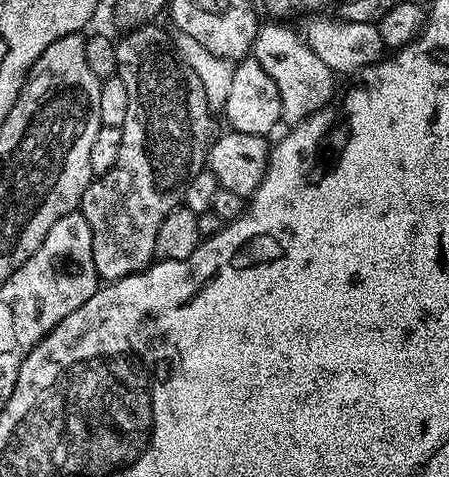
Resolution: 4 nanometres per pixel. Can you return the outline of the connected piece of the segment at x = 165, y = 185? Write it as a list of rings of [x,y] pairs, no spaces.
[[[158,23],[141,25],[139,29],[123,32],[122,38],[117,38],[116,76],[124,79],[124,87],[128,87],[128,116],[120,127],[120,155],[103,177],[91,180],[82,196],[80,211],[84,219],[88,219],[88,227],[92,227],[92,259],[99,278],[106,283],[150,268],[155,260],[160,223],[164,223],[170,212],[183,204],[188,183],[207,168],[210,147],[216,136],[215,114],[208,103],[208,95],[204,95],[200,75],[196,75],[196,71],[192,71],[192,67],[188,67],[175,52],[169,35],[160,26]]]

